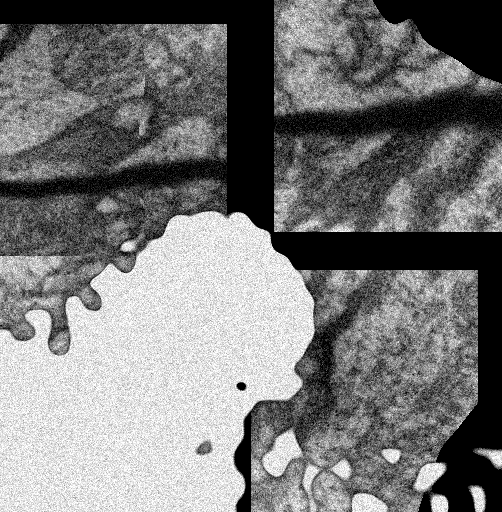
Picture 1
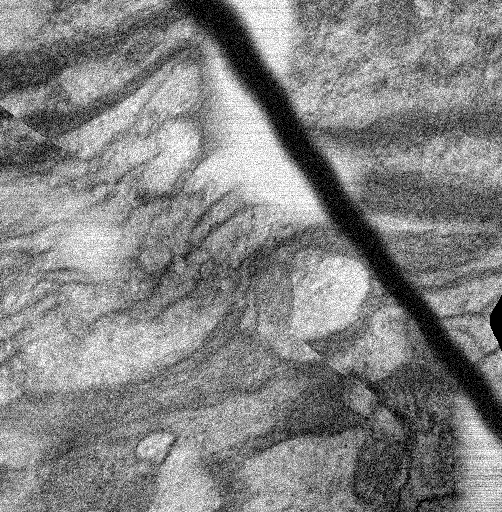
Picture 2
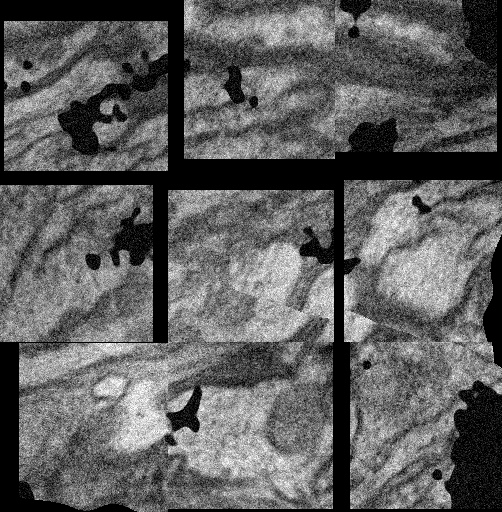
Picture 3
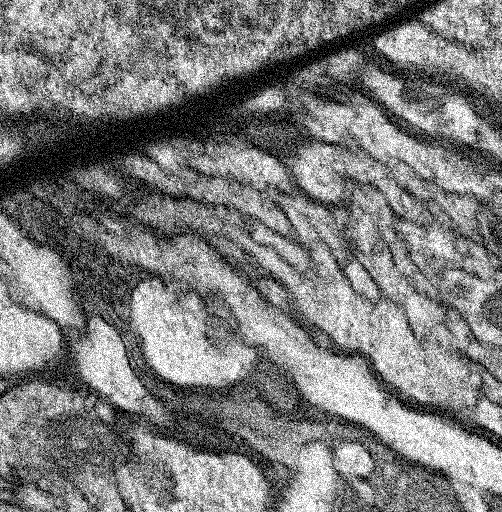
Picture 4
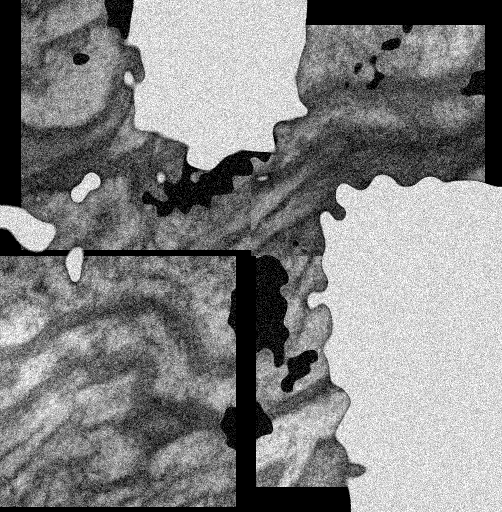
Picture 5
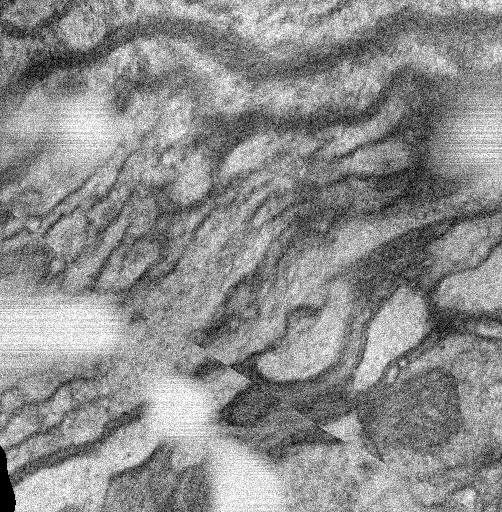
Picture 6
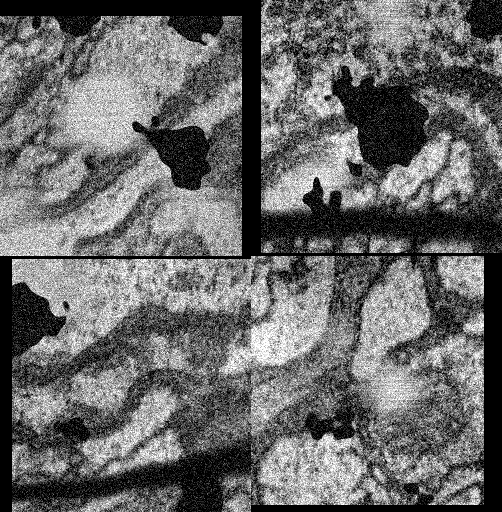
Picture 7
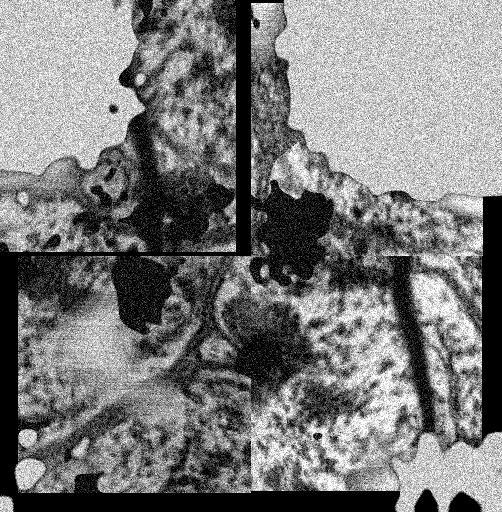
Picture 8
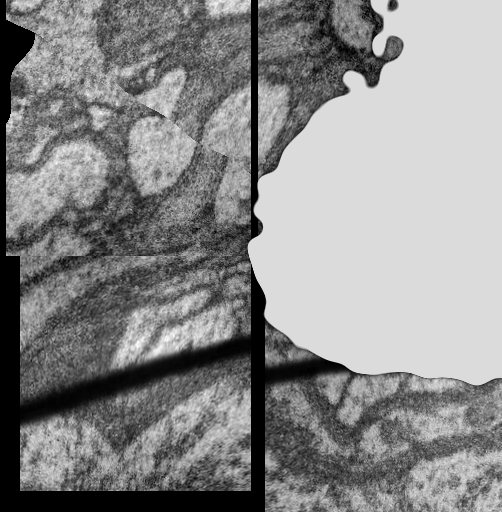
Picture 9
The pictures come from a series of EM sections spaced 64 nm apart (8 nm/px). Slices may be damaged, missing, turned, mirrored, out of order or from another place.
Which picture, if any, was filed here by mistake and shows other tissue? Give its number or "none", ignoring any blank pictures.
8

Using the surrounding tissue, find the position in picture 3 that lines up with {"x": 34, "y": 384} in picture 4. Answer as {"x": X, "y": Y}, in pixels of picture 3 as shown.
{"x": 404, "y": 321}

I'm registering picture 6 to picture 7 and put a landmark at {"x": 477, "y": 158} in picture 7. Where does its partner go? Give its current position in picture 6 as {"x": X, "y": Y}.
{"x": 211, "y": 101}

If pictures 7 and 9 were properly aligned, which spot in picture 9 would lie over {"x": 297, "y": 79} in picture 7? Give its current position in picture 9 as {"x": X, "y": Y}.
{"x": 471, "y": 491}

